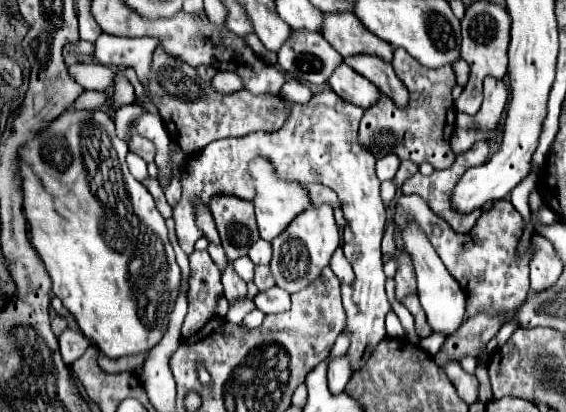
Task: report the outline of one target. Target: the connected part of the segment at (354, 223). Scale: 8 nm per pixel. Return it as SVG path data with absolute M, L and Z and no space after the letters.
M333 90L315 94L309 104L291 104L291 116L285 126L273 134L249 134L243 138L215 140L205 146L195 158L189 156L181 172L183 194L179 204L173 208L173 220L177 230L179 246L185 254L193 252L193 244L203 236L195 222L195 200L209 206L213 196L227 194L243 200L255 198L255 184L247 166L255 158L267 158L275 166L279 178L295 178L297 182L319 182L329 186L343 208L345 230L343 230L343 254L353 266L353 284L341 284L343 308L347 314L343 334L349 338L347 360L351 370L361 370L375 346L387 336L385 314L391 310L385 294L385 274L381 262L381 238L385 232L385 204L379 196L379 178L375 174L375 156L359 142L357 128L365 110L343 98Z

